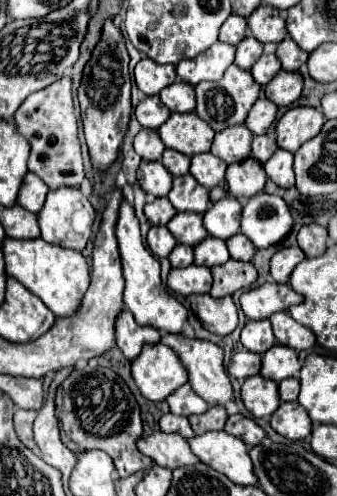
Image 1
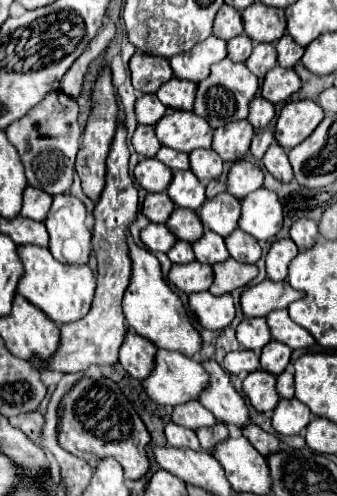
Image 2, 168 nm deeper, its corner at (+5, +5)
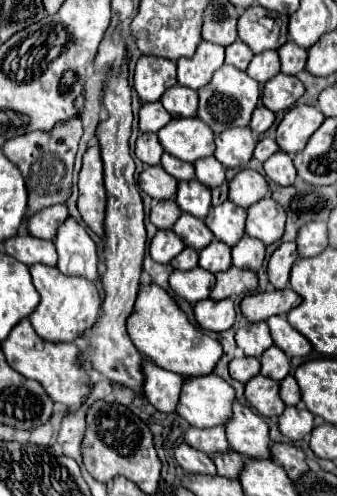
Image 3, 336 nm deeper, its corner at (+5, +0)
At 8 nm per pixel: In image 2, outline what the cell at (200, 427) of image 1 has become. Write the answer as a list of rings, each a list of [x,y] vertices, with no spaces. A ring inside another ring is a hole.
[[[218,422],[216,428],[202,428],[196,434],[198,434],[202,450],[204,452],[212,452],[216,444],[220,444],[220,442],[224,442],[228,438],[228,428],[222,422]]]

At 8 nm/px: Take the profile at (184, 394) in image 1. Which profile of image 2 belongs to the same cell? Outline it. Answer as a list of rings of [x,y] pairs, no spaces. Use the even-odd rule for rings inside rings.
[[[188,402],[188,404],[176,406],[172,412],[172,420],[194,432],[200,428],[212,428],[216,424],[216,418],[212,416],[212,412],[208,412],[200,402]]]

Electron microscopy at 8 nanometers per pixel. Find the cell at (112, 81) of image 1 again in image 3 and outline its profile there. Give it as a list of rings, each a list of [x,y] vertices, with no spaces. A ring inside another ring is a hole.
[[[88,147],[82,157],[82,169],[78,175],[78,209],[84,223],[96,233],[104,235],[104,211],[106,211],[106,189],[102,179],[102,157],[100,147]]]

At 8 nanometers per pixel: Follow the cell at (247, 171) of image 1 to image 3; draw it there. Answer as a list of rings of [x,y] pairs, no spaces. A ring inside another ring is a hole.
[[[244,169],[236,173],[236,177],[230,181],[230,199],[244,209],[260,201],[266,193],[268,193],[268,183],[256,171]]]

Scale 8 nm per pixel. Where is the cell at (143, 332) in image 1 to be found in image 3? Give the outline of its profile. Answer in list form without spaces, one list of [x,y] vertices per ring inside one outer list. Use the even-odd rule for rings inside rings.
[[[150,359],[142,361],[142,375],[144,375],[142,383],[144,399],[162,413],[174,413],[182,385],[180,375],[158,367]]]

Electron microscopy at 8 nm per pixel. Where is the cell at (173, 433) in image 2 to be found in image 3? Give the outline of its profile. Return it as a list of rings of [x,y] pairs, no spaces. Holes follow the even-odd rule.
[[[180,443],[174,449],[174,455],[176,455],[176,461],[180,463],[180,467],[184,469],[184,473],[210,473],[210,475],[216,473],[216,467],[210,461],[210,457],[200,453],[198,449],[192,449],[186,443]]]

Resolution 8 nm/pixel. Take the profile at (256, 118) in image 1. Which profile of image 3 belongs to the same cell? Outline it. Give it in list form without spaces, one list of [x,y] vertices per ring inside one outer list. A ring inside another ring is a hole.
[[[258,105],[252,113],[252,121],[250,121],[250,129],[256,133],[256,135],[262,135],[266,133],[274,123],[274,113],[270,109],[266,109],[264,105]]]

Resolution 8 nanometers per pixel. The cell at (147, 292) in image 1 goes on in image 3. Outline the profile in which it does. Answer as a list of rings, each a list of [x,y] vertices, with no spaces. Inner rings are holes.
[[[156,283],[140,285],[134,309],[128,317],[128,333],[142,357],[148,357],[156,365],[182,377],[208,375],[222,357],[222,345],[194,327],[176,301]]]

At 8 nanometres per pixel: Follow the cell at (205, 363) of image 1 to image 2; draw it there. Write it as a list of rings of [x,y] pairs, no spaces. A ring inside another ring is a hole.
[[[204,362],[206,372],[210,374],[210,388],[200,396],[200,404],[206,406],[218,422],[234,424],[244,428],[250,424],[250,412],[244,398],[234,390],[228,372],[224,372],[216,362]]]

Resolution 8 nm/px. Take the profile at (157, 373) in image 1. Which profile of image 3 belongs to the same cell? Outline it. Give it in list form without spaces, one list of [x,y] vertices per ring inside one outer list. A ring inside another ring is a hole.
[[[202,375],[202,377],[188,377],[182,383],[180,399],[176,405],[176,415],[186,419],[194,427],[212,427],[212,425],[224,425],[228,417],[232,415],[232,405],[234,401],[234,389],[218,375]]]

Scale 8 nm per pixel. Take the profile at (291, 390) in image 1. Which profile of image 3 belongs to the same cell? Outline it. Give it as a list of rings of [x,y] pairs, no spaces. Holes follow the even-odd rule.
[[[288,375],[284,381],[280,381],[280,397],[286,405],[298,405],[302,401],[300,387],[292,375]]]

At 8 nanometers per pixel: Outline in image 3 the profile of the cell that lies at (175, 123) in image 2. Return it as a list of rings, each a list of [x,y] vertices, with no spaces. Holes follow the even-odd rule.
[[[198,117],[172,119],[158,131],[158,139],[166,153],[194,163],[196,159],[214,155],[214,133]]]

